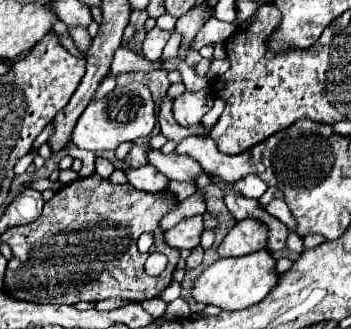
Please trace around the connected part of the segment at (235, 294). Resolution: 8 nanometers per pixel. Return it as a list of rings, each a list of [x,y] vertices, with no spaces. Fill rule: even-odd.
[[[260,250],[240,258],[218,258],[194,280],[192,298],[200,304],[212,304],[228,312],[244,310],[264,300],[266,294],[272,290],[272,286],[276,286],[278,274],[274,272],[274,264],[276,260],[270,256],[268,250]]]

